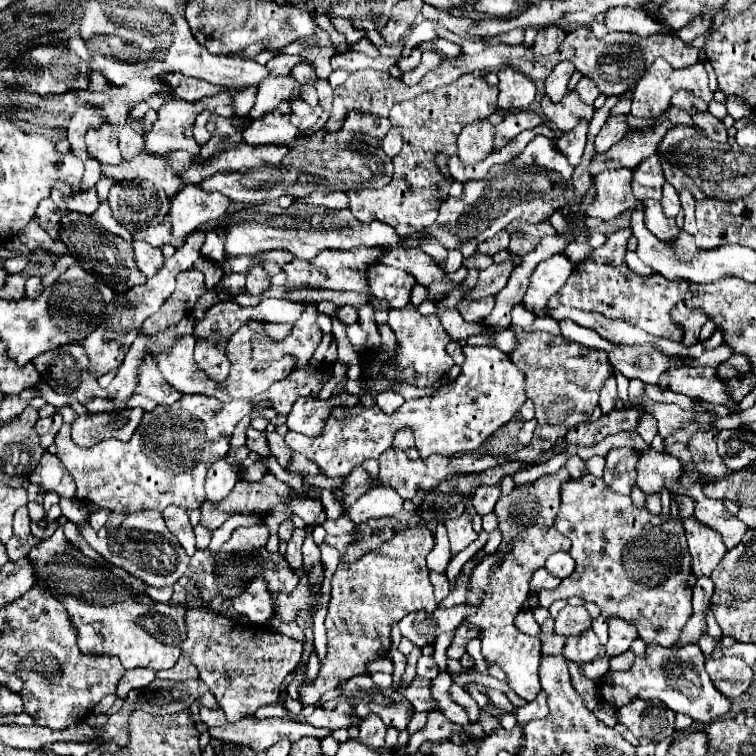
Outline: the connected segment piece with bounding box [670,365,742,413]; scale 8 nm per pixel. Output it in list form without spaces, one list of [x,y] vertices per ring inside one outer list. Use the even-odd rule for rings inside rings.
[[[670,367],[670,389],[688,397],[700,397],[708,403],[726,405],[732,413],[740,413],[740,403],[728,397],[728,385],[716,377],[714,367]]]

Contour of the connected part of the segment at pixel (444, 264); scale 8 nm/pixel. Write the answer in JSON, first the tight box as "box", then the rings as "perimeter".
{"box":[432,249,464,273],"perimeter":[[[454,249],[454,251],[448,251],[448,257],[446,257],[446,259],[442,259],[442,261],[432,259],[432,261],[434,261],[434,265],[436,265],[438,269],[442,269],[444,273],[452,273],[452,271],[460,269],[462,259],[464,259],[464,257],[462,257],[462,253],[460,253],[458,249]]]}

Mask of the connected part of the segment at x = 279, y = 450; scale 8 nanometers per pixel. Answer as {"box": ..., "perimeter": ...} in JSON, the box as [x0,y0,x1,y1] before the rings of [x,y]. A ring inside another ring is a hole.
{"box":[266,433,288,467],"perimeter":[[[266,433],[268,435],[268,441],[270,441],[270,451],[278,457],[278,463],[282,467],[286,467],[286,461],[288,461],[288,445],[284,443],[284,437],[280,433]]]}

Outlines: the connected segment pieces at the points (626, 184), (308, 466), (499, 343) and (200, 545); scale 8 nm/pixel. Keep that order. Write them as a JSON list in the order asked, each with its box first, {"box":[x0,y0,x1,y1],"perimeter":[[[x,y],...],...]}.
[{"box":[586,169,642,221],"perimeter":[[[630,169],[604,171],[596,175],[592,179],[596,193],[586,209],[586,217],[600,217],[608,221],[612,217],[618,217],[626,209],[642,209],[642,201],[636,201],[636,197],[632,197],[630,179]]]},{"box":[286,451,320,475],"perimeter":[[[292,451],[292,457],[290,457],[286,469],[290,473],[298,473],[298,475],[318,475],[320,473],[320,469],[312,461],[308,461],[304,455],[294,453],[294,451]]]},{"box":[492,330,517,355],"perimeter":[[[509,330],[498,333],[492,340],[495,346],[506,355],[509,355],[517,345],[515,335]]]},{"box":[194,524,212,550],"perimeter":[[[198,524],[196,527],[194,527],[194,534],[196,537],[196,548],[197,550],[204,550],[208,548],[212,531],[206,529],[205,527],[202,527],[202,525]]]}]

